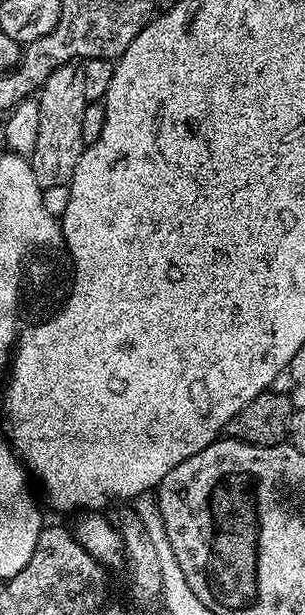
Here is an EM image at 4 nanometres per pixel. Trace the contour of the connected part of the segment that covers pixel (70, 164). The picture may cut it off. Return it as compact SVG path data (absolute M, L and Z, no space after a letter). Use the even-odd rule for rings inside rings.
M67 64L61 69L55 70L49 77L48 81L42 87L37 102L38 107L35 107L36 115L40 118L38 125L37 142L29 157L31 168L33 169L34 177L40 188L53 188L56 185L69 185L73 173L76 171L77 161L83 155L84 142L81 137L82 118L84 111L87 108L87 98L85 97L84 88L84 73L82 66L76 64Z

